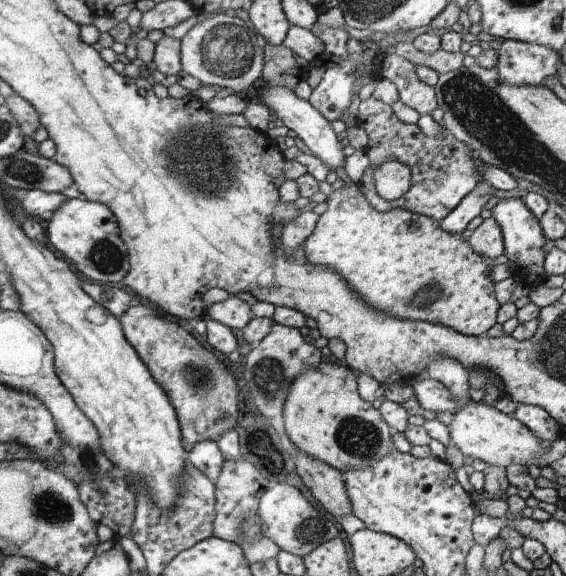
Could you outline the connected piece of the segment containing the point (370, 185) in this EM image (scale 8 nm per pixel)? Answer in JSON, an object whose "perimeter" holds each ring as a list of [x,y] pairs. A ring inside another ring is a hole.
{"perimeter":[[[373,96],[359,105],[355,125],[365,129],[368,135],[368,144],[364,151],[377,165],[382,162],[395,160],[410,167],[412,184],[404,196],[396,200],[386,200],[376,191],[374,173],[371,169],[362,175],[359,188],[364,192],[368,202],[377,211],[386,212],[393,208],[403,208],[409,211],[426,215],[438,223],[447,217],[465,195],[467,195],[479,181],[479,165],[475,165],[471,157],[471,148],[463,143],[463,147],[439,147],[441,133],[436,136],[427,136],[417,124],[405,123],[397,111],[389,103],[383,103]]]}

